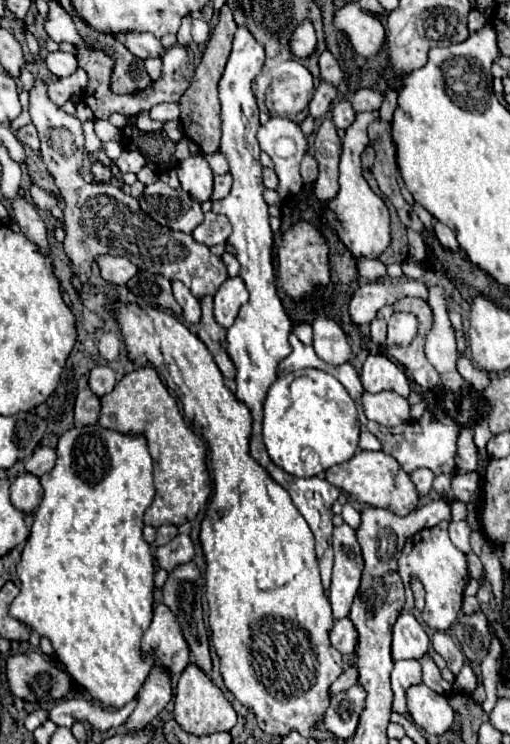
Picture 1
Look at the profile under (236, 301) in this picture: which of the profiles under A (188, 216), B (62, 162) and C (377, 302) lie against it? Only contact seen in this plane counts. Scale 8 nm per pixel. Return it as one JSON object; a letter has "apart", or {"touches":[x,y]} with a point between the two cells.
{"A":"apart","B":{"touches":[220,285]},"C":"apart"}

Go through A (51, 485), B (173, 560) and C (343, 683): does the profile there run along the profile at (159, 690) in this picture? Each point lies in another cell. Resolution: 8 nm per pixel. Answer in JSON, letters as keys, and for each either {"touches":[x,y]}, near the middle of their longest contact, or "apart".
{"A":{"touches":[144,681]},"B":"apart","C":"apart"}

